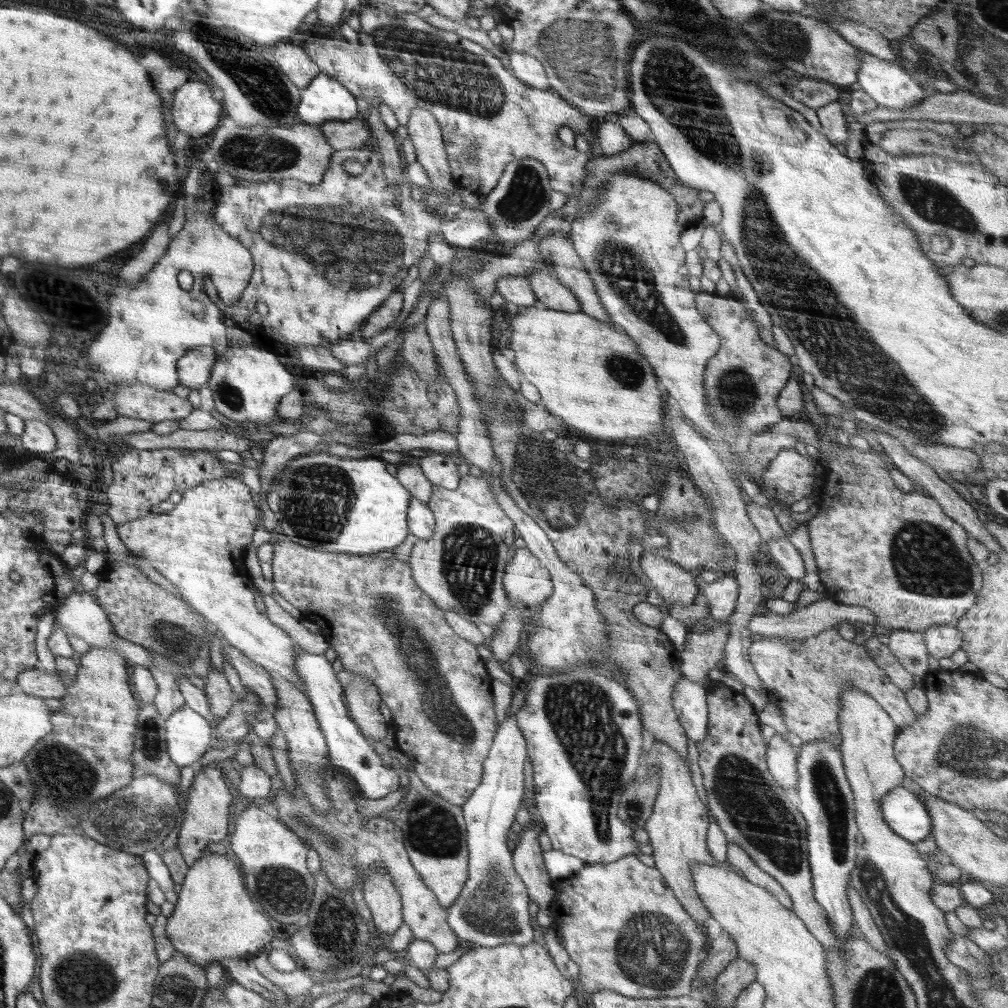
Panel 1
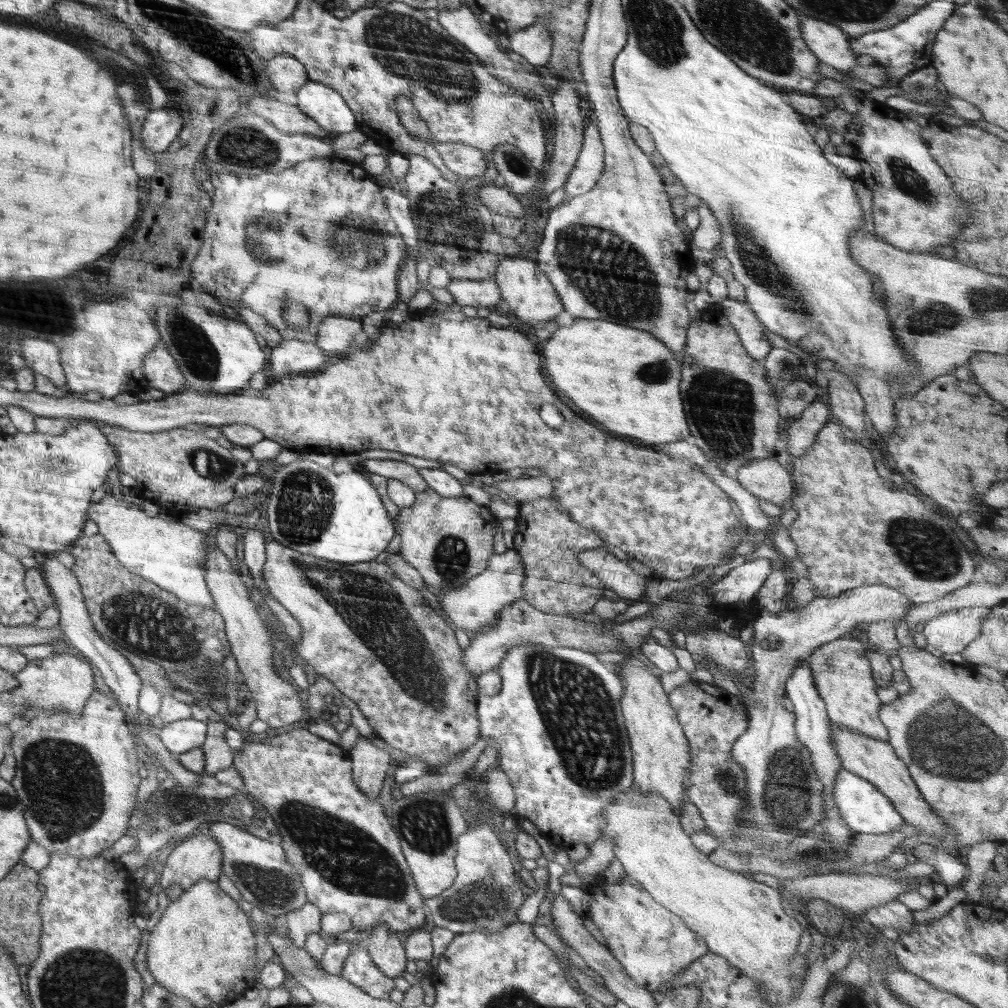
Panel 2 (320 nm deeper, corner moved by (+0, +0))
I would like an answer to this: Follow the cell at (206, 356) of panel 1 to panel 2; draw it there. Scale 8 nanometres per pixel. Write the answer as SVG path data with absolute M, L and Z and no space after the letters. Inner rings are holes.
M156 346L154 350L152 349L144 355L143 360L143 378L147 379L150 387L162 390L162 392L166 392L169 395L174 394L175 391L183 388L185 378L183 377L180 368L178 368L178 363L176 363L176 360L168 354L168 351L165 348L162 348L162 346Z

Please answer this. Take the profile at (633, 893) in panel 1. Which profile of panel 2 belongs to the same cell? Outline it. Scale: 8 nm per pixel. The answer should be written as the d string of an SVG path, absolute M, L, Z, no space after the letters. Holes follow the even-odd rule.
M625 874L618 884L608 884L596 881L589 886L592 896L589 901L587 921L594 923L603 936L602 943L630 975L630 978L642 988L652 992L659 990L669 980L674 980L687 966L697 958L704 956L709 950L705 940L690 930L673 912L658 904L652 895L631 876Z

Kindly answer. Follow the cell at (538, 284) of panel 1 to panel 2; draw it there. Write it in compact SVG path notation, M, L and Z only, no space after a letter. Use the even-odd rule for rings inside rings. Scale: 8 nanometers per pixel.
M510 258L498 263L495 283L500 289L501 298L508 302L512 312L525 322L532 325L538 322L553 320L558 314L564 312L561 299L549 278L537 267L534 258Z

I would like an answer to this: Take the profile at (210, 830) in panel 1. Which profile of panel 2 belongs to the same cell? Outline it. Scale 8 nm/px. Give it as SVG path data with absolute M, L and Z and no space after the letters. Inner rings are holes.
M209 832L194 835L173 849L159 879L164 889L179 884L186 891L203 878L216 880L223 871L223 848Z

